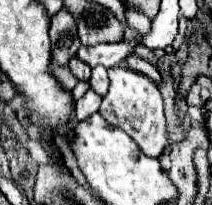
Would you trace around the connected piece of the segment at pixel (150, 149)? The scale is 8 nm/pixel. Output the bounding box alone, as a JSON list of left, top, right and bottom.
[100,67,170,157]

